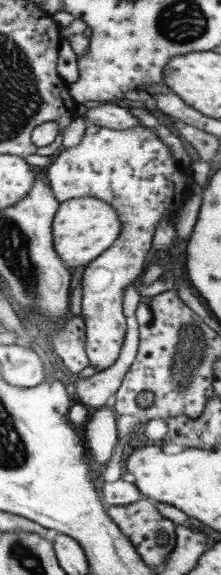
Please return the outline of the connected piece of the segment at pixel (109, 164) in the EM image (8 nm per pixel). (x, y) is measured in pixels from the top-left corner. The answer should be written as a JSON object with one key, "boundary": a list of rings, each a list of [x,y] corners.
{"boundary":[[[88,124],[86,135],[80,145],[63,148],[46,166],[49,185],[53,188],[58,201],[65,202],[79,197],[97,197],[108,202],[118,210],[122,220],[122,233],[113,247],[100,257],[92,260],[80,277],[78,288],[82,294],[81,315],[87,325],[87,355],[90,366],[97,372],[108,370],[121,357],[129,331],[125,316],[126,287],[137,283],[145,272],[146,257],[152,249],[156,227],[162,217],[172,219],[181,211],[188,199],[195,172],[193,166],[182,167],[172,157],[170,149],[160,141],[152,128],[140,125],[132,129],[110,129],[106,126]]]}

